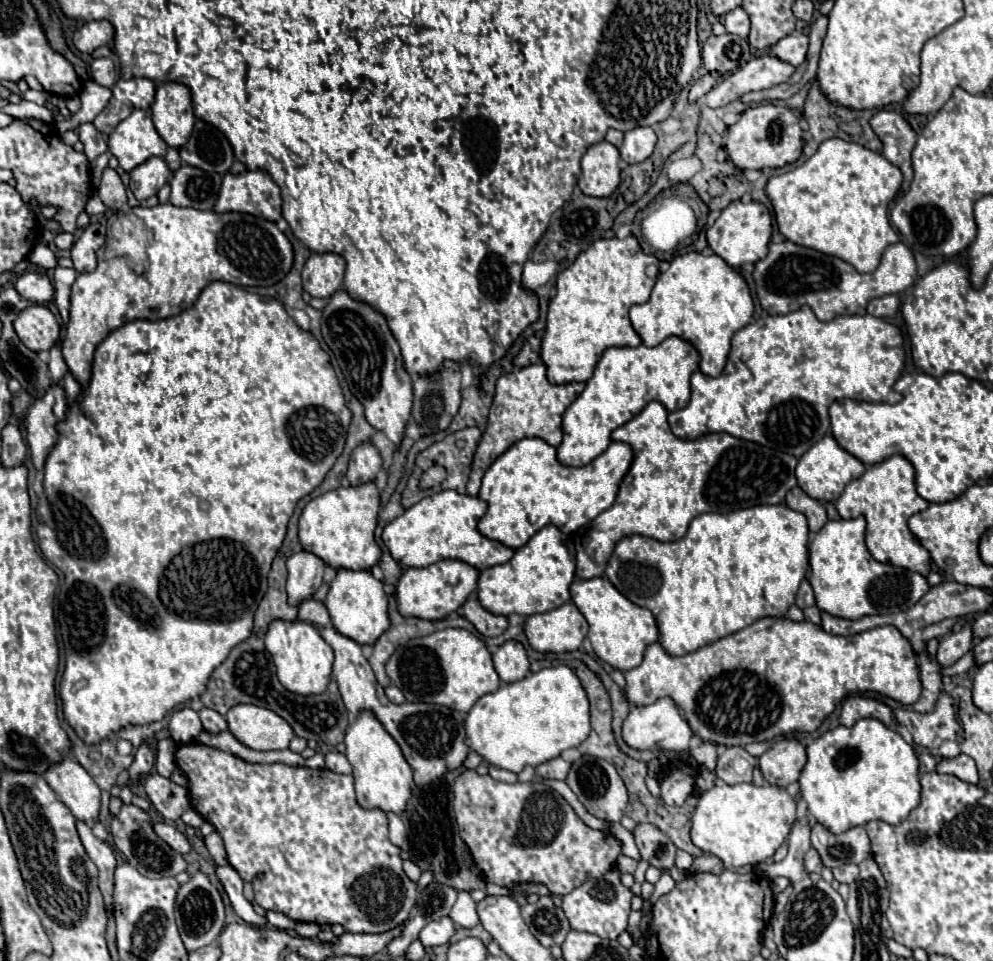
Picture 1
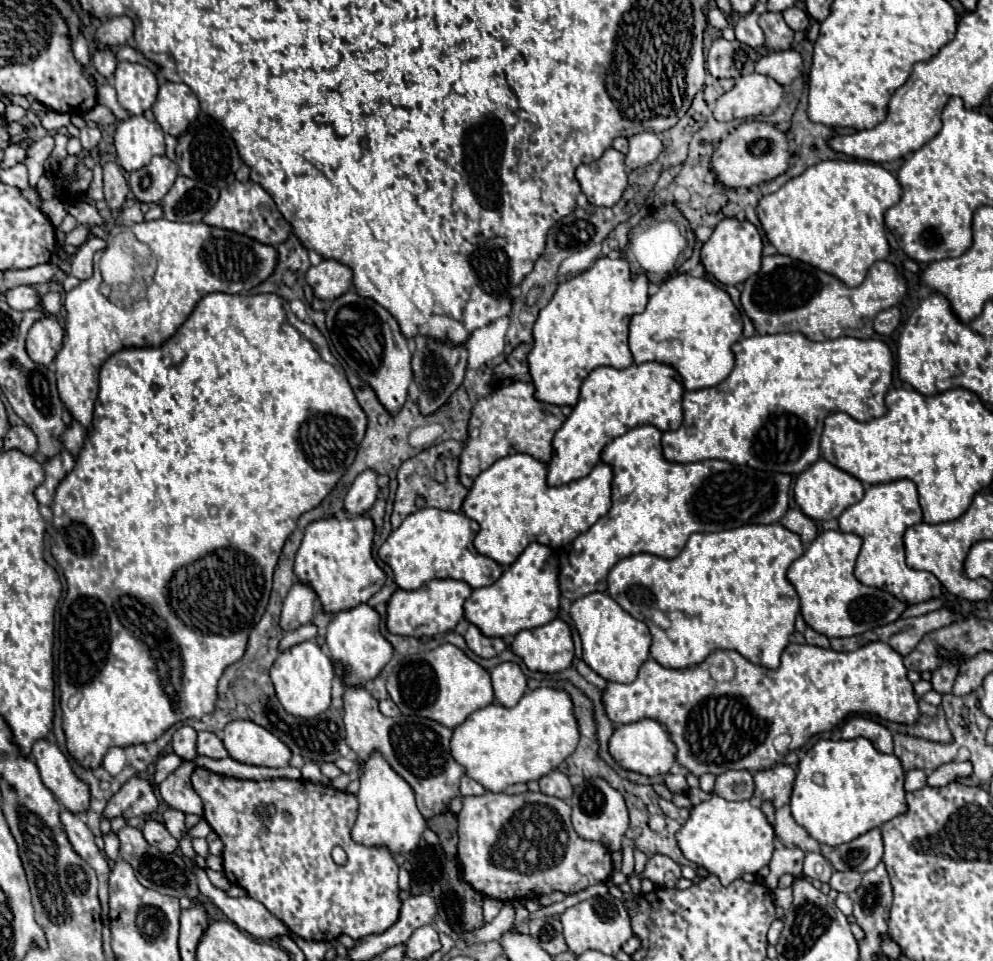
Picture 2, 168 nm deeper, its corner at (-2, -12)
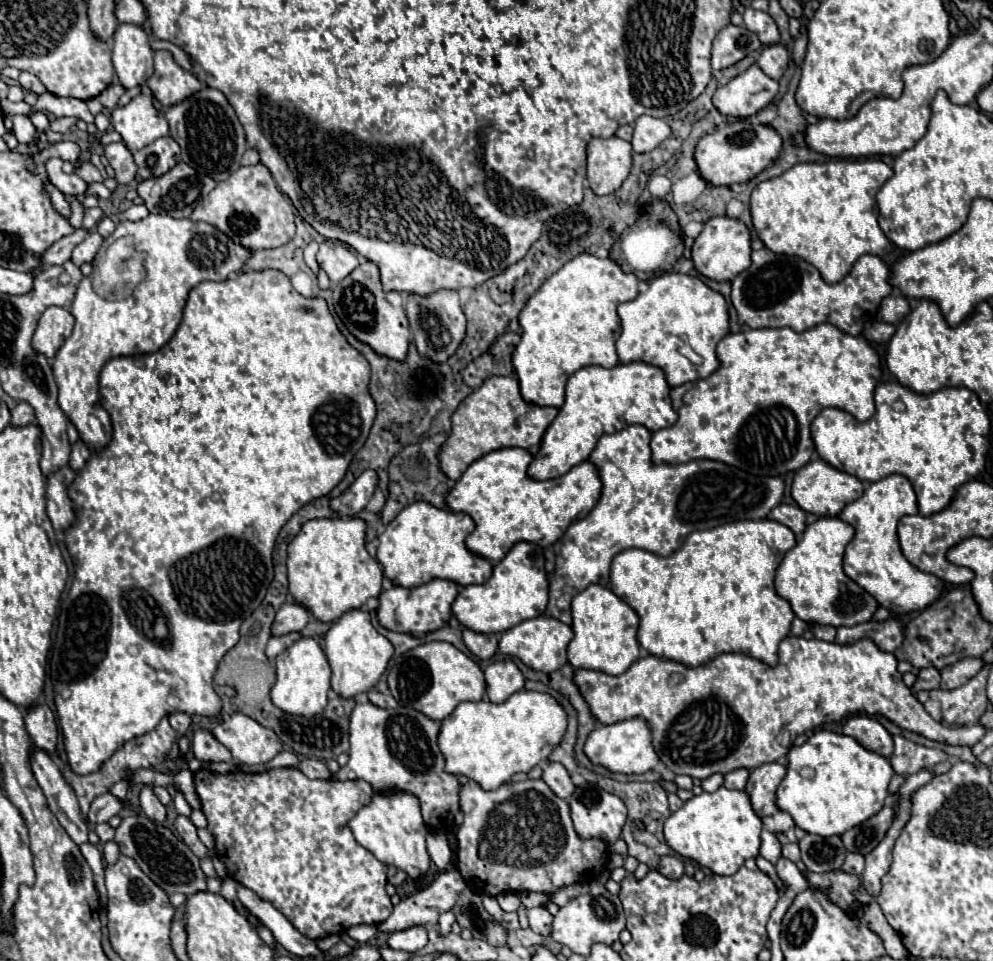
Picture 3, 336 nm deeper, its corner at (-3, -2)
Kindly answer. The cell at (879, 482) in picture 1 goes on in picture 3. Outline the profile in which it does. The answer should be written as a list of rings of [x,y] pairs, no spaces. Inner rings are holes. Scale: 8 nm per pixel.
[[[892,474],[872,482],[858,500],[850,502],[840,512],[840,518],[852,524],[856,530],[852,542],[846,546],[844,572],[866,592],[870,592],[880,606],[892,608],[890,612],[896,616],[908,616],[924,610],[938,598],[942,590],[942,582],[934,574],[918,570],[902,554],[896,526],[906,514],[918,514],[918,502],[912,482],[902,474]]]

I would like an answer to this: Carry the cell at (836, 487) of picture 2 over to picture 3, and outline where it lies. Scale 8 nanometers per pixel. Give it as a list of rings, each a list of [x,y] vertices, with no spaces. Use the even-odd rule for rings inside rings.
[[[814,458],[806,466],[796,470],[794,482],[792,482],[792,498],[798,502],[798,506],[804,512],[812,512],[818,516],[838,516],[842,508],[854,502],[856,498],[860,498],[862,492],[864,492],[864,486],[856,476],[830,466],[822,458]]]

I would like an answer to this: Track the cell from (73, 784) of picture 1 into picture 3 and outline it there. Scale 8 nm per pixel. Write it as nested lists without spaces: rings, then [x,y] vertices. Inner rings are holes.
[[[36,704],[26,710],[24,722],[26,722],[26,730],[28,730],[34,746],[38,750],[44,750],[50,756],[56,756],[58,754],[58,750],[56,750],[58,728],[56,728],[52,710],[44,704]]]

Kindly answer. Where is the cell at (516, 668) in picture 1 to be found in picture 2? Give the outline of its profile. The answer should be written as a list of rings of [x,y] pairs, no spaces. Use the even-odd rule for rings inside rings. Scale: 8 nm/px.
[[[505,662],[505,664],[495,666],[489,674],[491,674],[491,684],[493,684],[497,704],[505,708],[515,706],[517,700],[521,700],[521,696],[527,690],[527,680],[521,668],[517,664]]]

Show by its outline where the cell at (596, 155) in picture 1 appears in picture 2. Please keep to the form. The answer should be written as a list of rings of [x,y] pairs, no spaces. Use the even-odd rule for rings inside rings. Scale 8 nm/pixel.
[[[609,148],[605,150],[605,154],[591,162],[591,164],[583,164],[577,168],[577,180],[583,188],[583,194],[587,196],[587,200],[593,204],[593,206],[615,206],[625,188],[627,188],[627,172],[625,172],[625,154],[617,152],[615,148]]]

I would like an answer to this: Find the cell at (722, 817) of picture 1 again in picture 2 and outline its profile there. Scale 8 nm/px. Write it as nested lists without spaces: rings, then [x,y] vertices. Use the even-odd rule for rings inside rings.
[[[713,794],[711,800],[691,808],[687,822],[675,834],[675,840],[689,862],[703,866],[709,874],[717,876],[723,886],[729,886],[747,872],[757,874],[763,866],[769,864],[775,850],[773,826],[759,808],[747,800],[729,802],[717,794]]]

